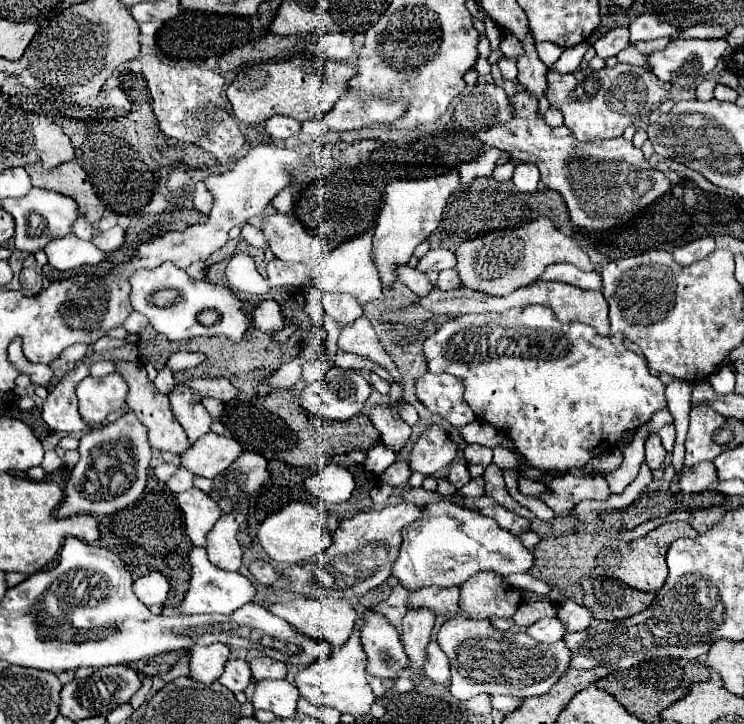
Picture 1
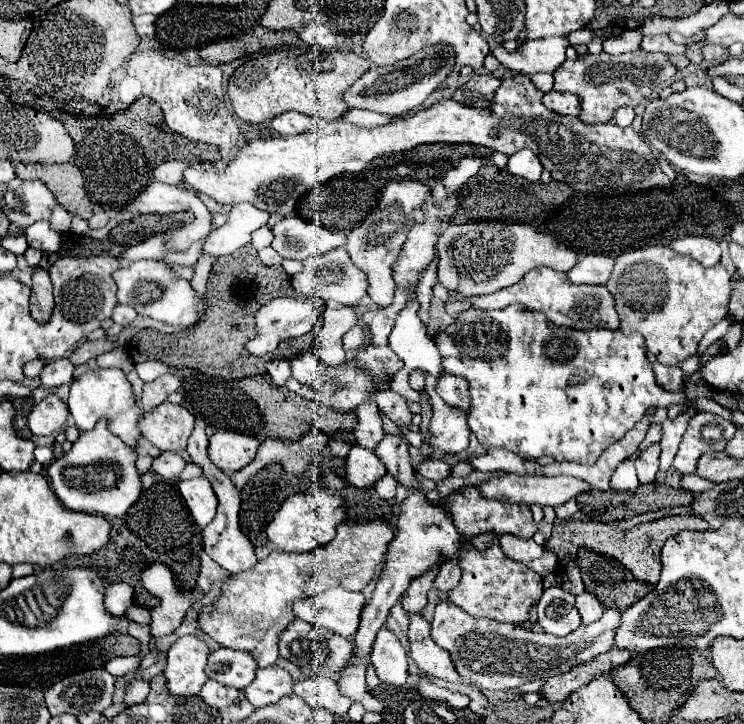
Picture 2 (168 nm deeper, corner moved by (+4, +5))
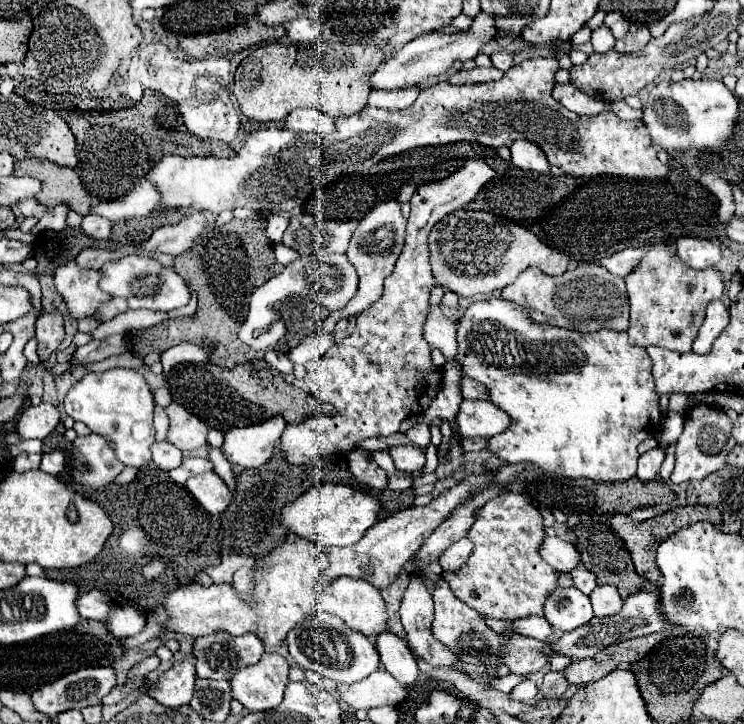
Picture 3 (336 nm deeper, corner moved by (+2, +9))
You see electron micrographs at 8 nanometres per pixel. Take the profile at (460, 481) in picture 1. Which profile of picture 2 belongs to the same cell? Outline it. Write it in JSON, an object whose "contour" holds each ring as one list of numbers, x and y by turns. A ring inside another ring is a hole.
{"contour":[[424,460,418,464,416,468,418,474,422,474,424,478,430,478,434,482,442,482,446,478,450,478,450,472,452,472,452,466,444,460]]}

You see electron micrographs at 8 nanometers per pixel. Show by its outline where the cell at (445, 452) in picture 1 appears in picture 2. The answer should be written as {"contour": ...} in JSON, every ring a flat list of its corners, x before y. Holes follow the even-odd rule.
{"contour":[[425,370,426,390,432,398,432,418,430,418,430,438,428,444,434,450,442,450,446,454,458,454,468,448,470,428,466,424,466,414,458,412,458,408,446,406,446,402,436,394,436,379]]}

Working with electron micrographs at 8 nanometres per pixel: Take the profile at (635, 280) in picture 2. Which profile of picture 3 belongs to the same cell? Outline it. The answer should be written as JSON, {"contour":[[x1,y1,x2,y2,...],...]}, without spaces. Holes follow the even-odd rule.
{"contour":[[666,244,652,246,644,264,626,276,630,298,630,342,636,346,662,346,674,352,690,352,704,322,706,306,724,292,722,274,714,268,694,270,682,262]]}

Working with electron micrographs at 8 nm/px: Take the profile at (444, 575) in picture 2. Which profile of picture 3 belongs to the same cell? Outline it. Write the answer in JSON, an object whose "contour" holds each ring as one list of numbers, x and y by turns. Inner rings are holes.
{"contour":[[462,538,458,542,454,542,450,548,444,550,444,554,440,556,440,566,442,570,456,570,460,568,472,554,472,542,468,538]]}

